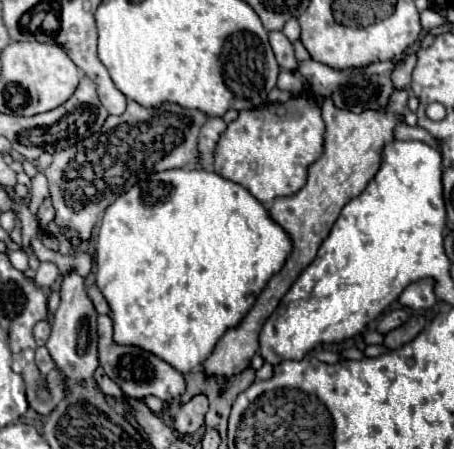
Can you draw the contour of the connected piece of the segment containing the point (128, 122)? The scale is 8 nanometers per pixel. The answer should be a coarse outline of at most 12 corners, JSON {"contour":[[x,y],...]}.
{"contour":[[129,100],[53,154],[55,222],[87,240],[153,172],[195,166],[207,116]]}

